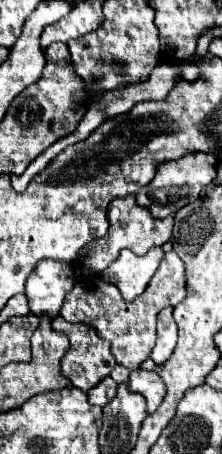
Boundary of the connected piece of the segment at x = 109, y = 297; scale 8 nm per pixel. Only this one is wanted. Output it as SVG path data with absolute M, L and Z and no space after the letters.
M176 252L164 254L158 274L150 280L146 294L136 298L134 302L126 302L120 290L114 284L104 280L96 280L90 284L76 284L70 294L66 294L66 302L62 304L60 316L68 322L82 322L94 326L98 336L112 344L112 354L118 364L126 366L130 372L138 370L140 364L150 356L156 342L156 316L164 306L176 306L186 296L186 278L184 278L184 262Z

